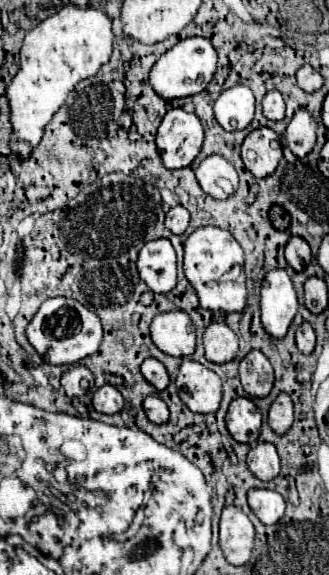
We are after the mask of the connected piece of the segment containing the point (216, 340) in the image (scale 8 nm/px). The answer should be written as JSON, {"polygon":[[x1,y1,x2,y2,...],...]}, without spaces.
{"polygon":[[214,322,204,332,204,348,210,362,226,364,234,360,238,352,238,336,224,322]]}

